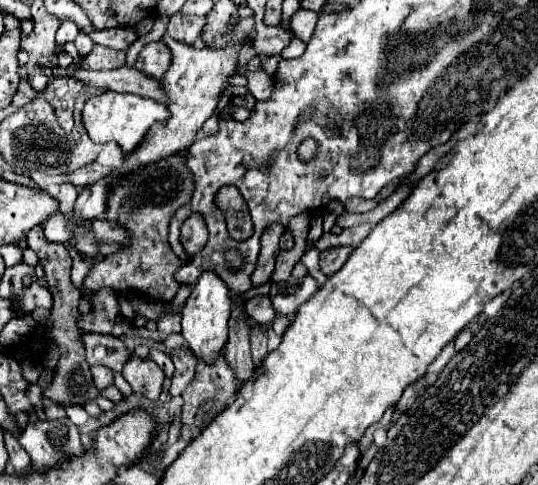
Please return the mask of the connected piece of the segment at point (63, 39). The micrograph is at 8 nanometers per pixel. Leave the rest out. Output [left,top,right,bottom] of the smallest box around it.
[55,21,77,49]

